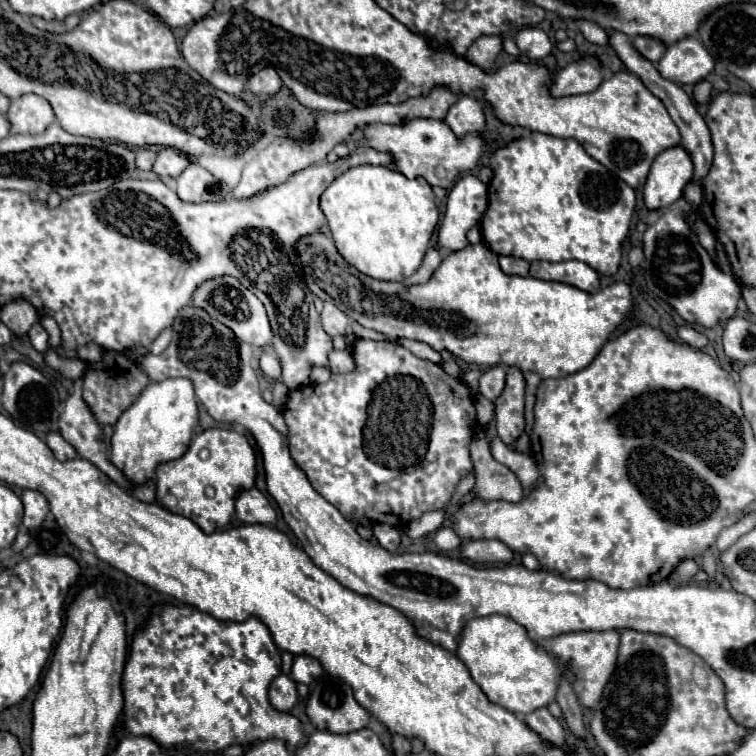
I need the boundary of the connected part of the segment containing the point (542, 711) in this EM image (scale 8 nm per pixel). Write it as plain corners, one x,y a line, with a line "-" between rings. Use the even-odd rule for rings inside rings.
539,708
531,714
525,716
527,726
537,732
543,740
551,742
553,746
563,748
565,746
565,730
561,728
561,724
551,716
551,712
547,708

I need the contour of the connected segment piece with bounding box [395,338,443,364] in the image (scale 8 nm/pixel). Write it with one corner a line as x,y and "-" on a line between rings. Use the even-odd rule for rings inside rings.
397,338
395,342
397,342
397,344
401,344
401,346
405,346
405,348
409,348
409,350
411,350
415,356
419,356
419,358
431,360
431,362
435,362
435,364
441,364
441,362
443,362
443,360
441,360
441,354
439,354
437,350
433,350
431,346
423,344
423,342
409,340
409,338

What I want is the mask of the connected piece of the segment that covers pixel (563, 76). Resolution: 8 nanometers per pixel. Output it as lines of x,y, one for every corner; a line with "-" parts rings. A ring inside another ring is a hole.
585,58
573,64
567,64
563,70
559,70
549,84
549,94
555,98
561,96
575,96
575,94
587,94
597,90
597,86
603,82
601,70
593,58

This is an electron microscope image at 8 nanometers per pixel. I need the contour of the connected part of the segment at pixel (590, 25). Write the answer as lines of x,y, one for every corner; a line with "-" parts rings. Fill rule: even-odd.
575,20
575,24
579,26
579,30
583,32
583,36
585,36
589,42
593,42
593,44
607,44
607,42
609,42
607,32
605,32
601,26
597,26
595,22

